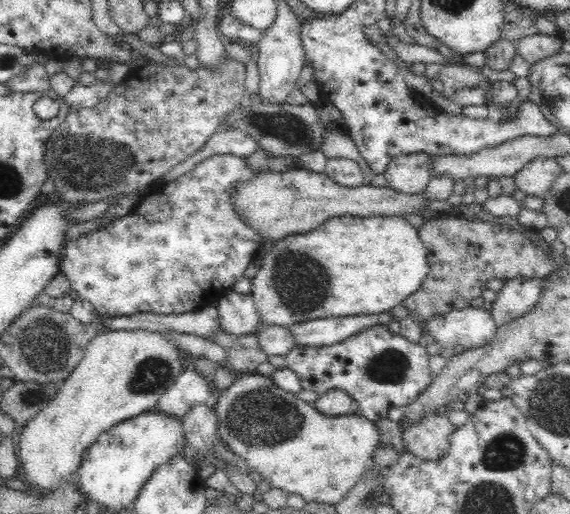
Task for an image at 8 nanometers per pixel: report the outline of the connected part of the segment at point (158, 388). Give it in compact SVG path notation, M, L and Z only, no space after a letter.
M143 328L136 330L107 330L88 341L84 358L59 386L56 397L20 429L16 439L21 481L34 488L53 490L67 479L74 477L80 469L84 452L112 426L130 420L138 414L150 411L166 392L177 374L186 368L184 352L168 334L152 332Z

